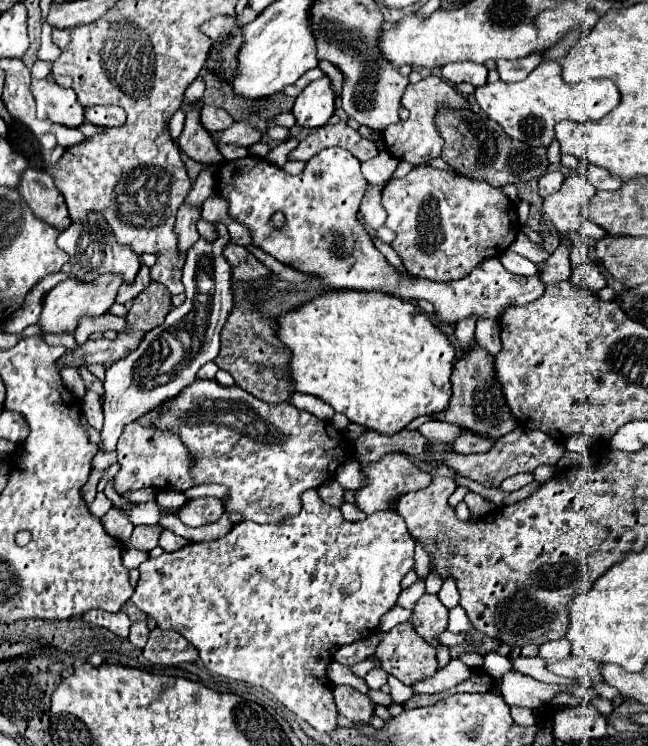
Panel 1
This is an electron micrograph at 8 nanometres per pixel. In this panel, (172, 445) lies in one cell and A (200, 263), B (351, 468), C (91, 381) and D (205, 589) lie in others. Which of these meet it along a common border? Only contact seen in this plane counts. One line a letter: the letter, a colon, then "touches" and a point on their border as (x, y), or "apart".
A: touches (121, 433)
B: apart
C: apart
D: apart

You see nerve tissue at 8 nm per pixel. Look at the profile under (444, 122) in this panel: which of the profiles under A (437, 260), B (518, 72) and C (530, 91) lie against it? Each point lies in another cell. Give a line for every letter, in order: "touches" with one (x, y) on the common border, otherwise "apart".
A: touches (473, 179)
B: apart
C: touches (514, 137)

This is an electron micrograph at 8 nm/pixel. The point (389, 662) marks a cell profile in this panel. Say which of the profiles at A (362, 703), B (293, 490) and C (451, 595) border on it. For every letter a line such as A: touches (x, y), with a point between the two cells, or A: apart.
A: apart
B: apart
C: apart

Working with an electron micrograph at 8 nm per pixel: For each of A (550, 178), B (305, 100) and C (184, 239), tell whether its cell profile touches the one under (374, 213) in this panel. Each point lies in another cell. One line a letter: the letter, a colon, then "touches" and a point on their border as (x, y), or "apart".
A: apart
B: apart
C: apart

